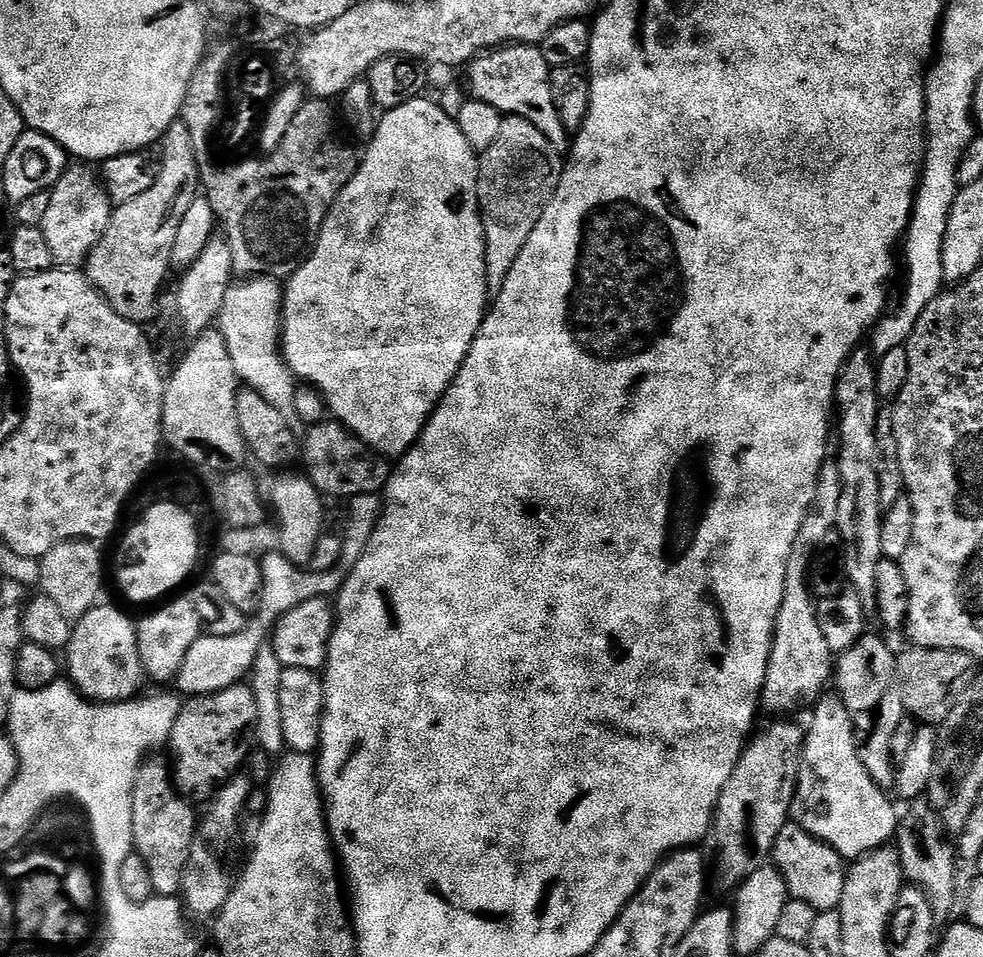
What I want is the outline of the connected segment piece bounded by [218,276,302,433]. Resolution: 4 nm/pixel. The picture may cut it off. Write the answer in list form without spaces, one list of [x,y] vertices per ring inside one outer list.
[[[253,276],[239,282],[229,287],[218,317],[220,333],[222,338],[226,338],[226,350],[230,350],[230,362],[234,362],[237,377],[247,387],[262,394],[262,398],[266,398],[266,402],[270,402],[270,406],[275,406],[282,413],[282,418],[286,418],[290,430],[299,433],[302,426],[300,412],[296,409],[298,381],[284,361],[280,343],[284,288],[281,281],[272,276]]]

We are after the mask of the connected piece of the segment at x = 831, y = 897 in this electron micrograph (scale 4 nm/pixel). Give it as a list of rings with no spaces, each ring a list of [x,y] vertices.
[[[790,822],[782,834],[778,834],[771,859],[786,882],[791,899],[806,902],[817,912],[839,909],[846,864],[833,848],[802,830],[796,823]]]

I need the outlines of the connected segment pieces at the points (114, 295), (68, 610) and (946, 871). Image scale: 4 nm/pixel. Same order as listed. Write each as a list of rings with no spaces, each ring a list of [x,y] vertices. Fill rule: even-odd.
[[[182,122],[174,123],[164,132],[158,182],[154,182],[146,194],[115,205],[108,228],[90,250],[86,261],[88,281],[103,294],[112,309],[122,314],[122,318],[148,326],[156,312],[158,316],[160,287],[168,271],[174,268],[172,251],[178,225],[190,202],[198,199],[201,188],[202,164],[194,150],[194,142],[190,142],[190,130],[186,130]]]
[[[67,540],[64,544],[54,546],[39,561],[40,588],[43,595],[50,598],[50,602],[58,605],[58,610],[69,618],[85,616],[91,608],[96,607],[101,599],[100,591],[104,588],[104,556],[100,553],[101,545],[91,540]]]
[[[916,802],[911,805],[912,808],[908,813],[903,813],[902,819],[899,821],[894,837],[894,847],[900,856],[900,869],[904,872],[904,879],[911,887],[918,889],[929,902],[932,907],[932,915],[936,918],[948,916],[952,912],[952,907],[957,907],[958,897],[956,894],[956,861],[958,852],[955,847],[948,845],[949,837],[940,826],[940,821],[933,814],[932,809],[927,803]]]

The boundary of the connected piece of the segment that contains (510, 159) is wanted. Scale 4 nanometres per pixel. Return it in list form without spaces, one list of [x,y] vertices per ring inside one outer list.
[[[504,116],[498,138],[479,157],[480,173],[478,174],[478,202],[480,217],[486,238],[486,278],[488,291],[495,294],[506,282],[526,238],[534,234],[538,218],[546,210],[552,195],[558,190],[560,176],[564,172],[565,161],[561,153],[546,142],[546,134],[538,130],[526,118]]]

